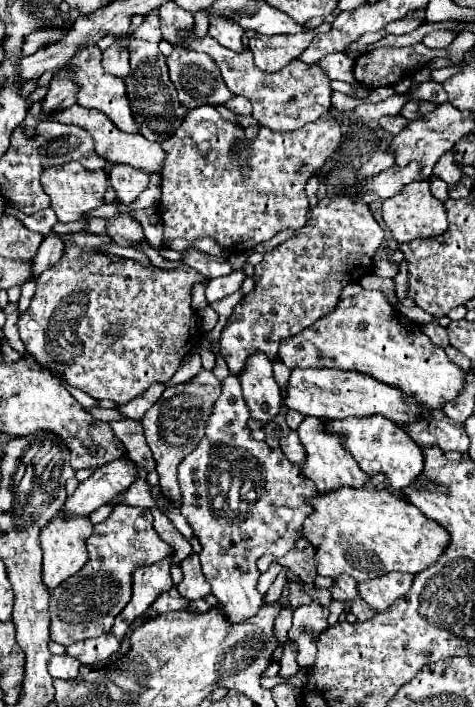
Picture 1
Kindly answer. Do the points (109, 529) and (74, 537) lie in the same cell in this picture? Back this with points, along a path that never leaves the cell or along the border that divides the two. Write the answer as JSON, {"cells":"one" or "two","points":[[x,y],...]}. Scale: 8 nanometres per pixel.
{"cells":"two","points":[[71,577],[75,576],[75,573],[78,573],[89,560],[86,542],[91,536],[94,526]]}

